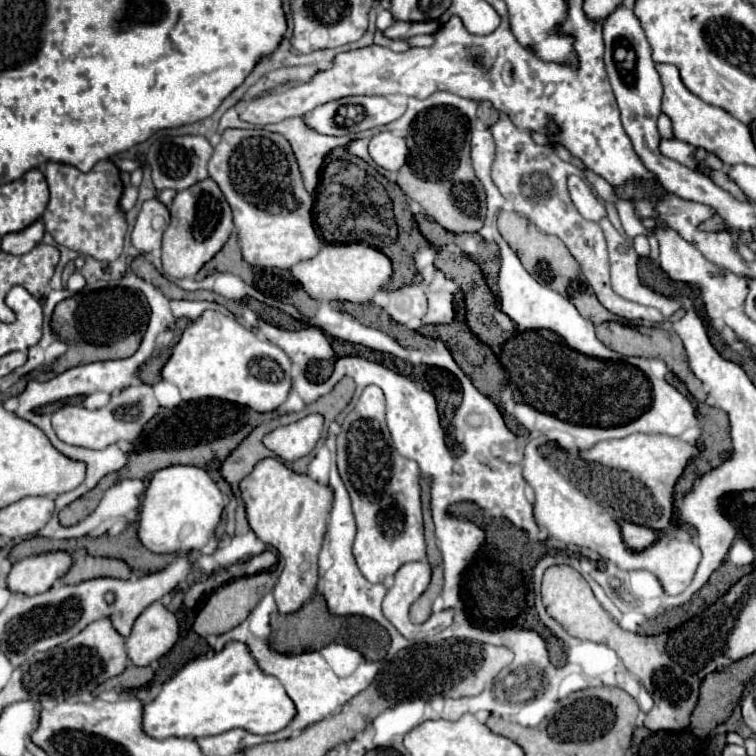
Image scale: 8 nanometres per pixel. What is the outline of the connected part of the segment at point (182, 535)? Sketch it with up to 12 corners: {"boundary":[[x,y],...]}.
{"boundary":[[197,466],[153,474],[139,538],[153,552],[201,550],[225,500]]}

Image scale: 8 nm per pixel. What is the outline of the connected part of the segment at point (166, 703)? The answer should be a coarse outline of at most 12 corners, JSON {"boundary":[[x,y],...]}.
{"boundary":[[231,640],[145,704],[157,740],[283,730],[281,682]]}

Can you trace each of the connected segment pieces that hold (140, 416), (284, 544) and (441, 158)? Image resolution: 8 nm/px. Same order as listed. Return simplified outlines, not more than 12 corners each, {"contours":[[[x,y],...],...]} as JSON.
{"contours":[[[145,382],[101,410],[65,404],[51,422],[59,440],[83,448],[135,442],[159,412]],[[261,460],[239,484],[251,530],[285,562],[281,614],[315,592],[331,486]],[[417,114],[397,184],[449,232],[479,232],[469,118]]]}

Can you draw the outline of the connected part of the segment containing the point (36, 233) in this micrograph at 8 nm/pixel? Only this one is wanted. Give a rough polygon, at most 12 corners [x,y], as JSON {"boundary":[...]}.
{"boundary":[[43,220],[21,232],[5,234],[1,248],[9,254],[27,254],[41,244]]}

